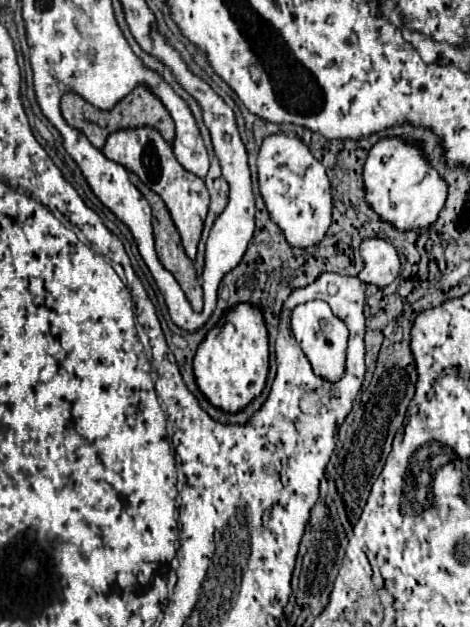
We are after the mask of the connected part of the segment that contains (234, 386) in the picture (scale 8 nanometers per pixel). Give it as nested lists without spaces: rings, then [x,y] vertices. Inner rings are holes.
[[[240,303],[220,319],[196,351],[194,377],[210,405],[224,413],[240,413],[262,393],[268,377],[268,333],[256,307]]]

